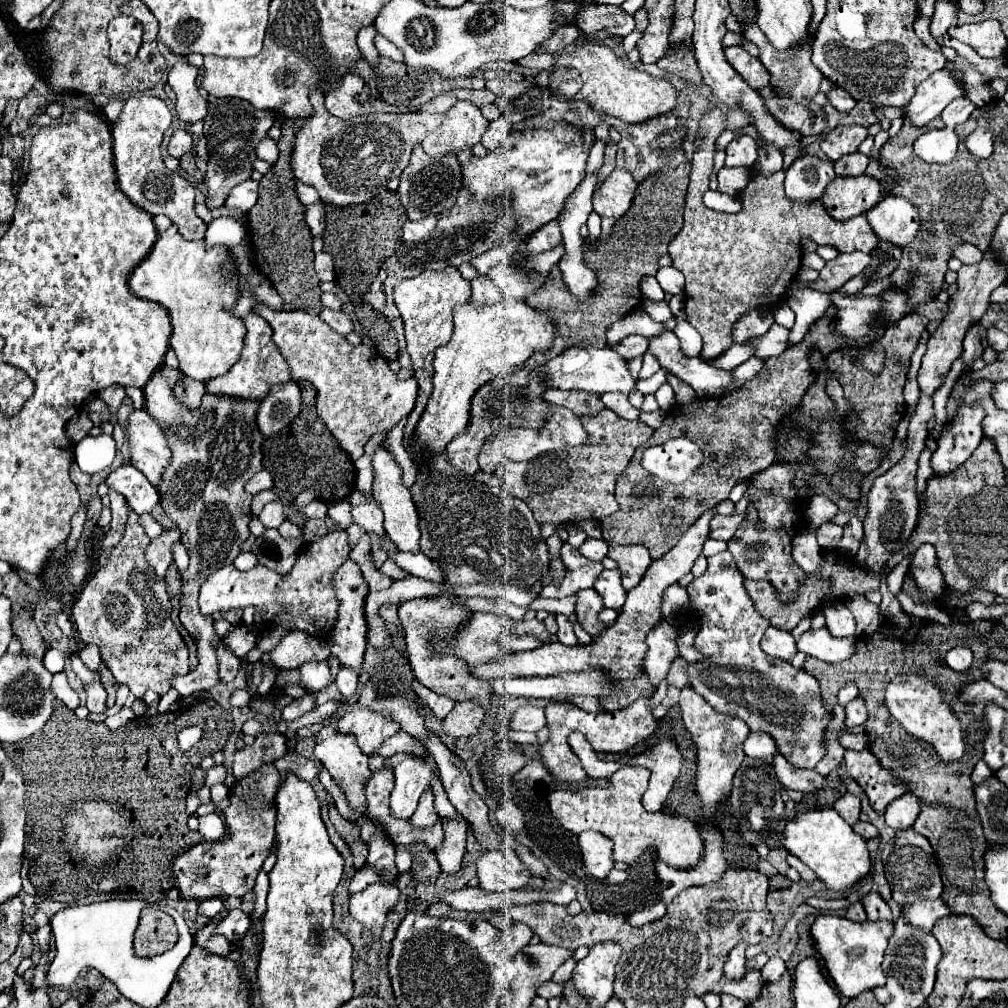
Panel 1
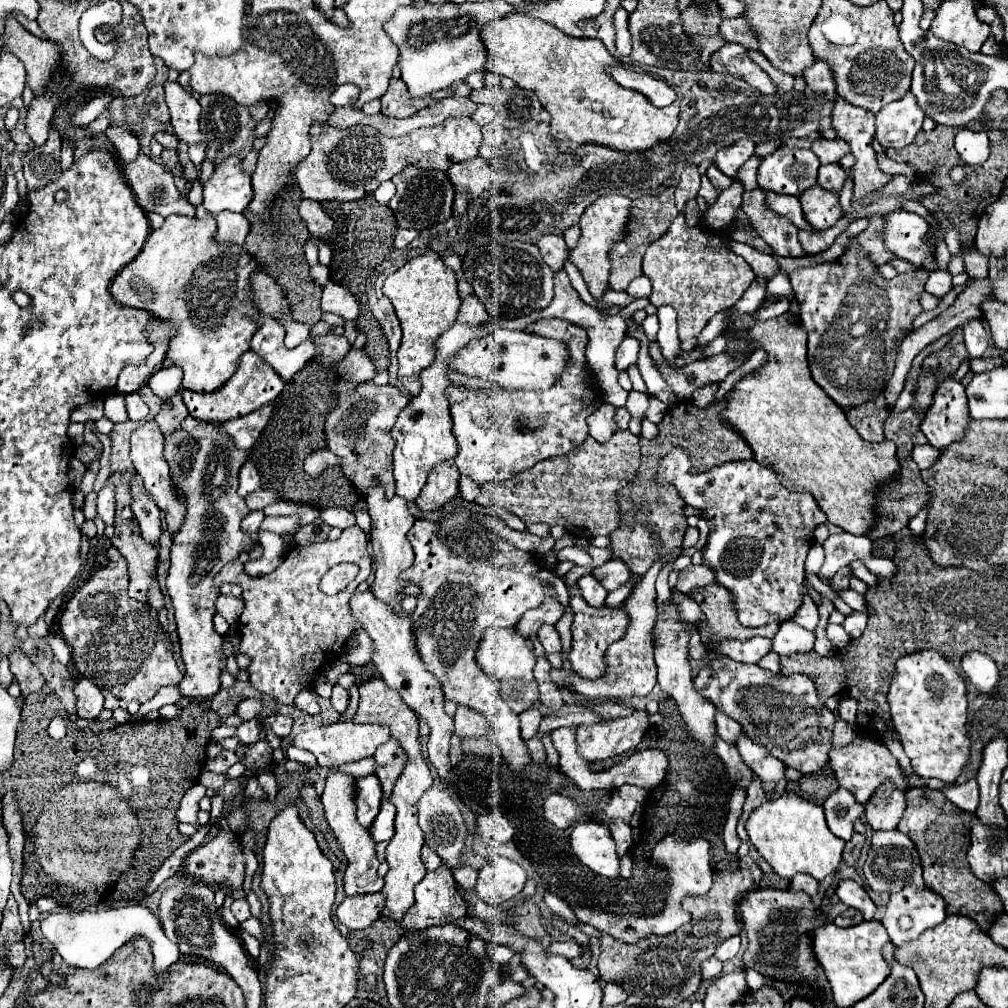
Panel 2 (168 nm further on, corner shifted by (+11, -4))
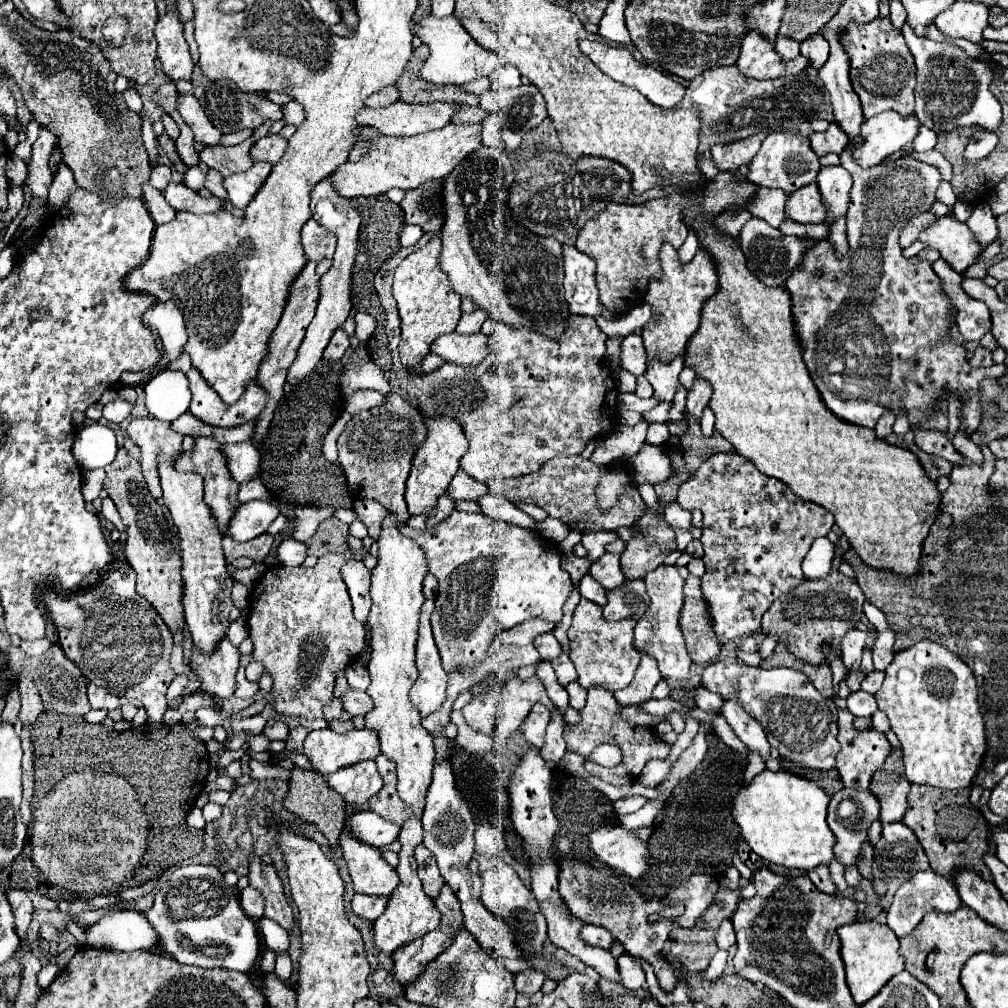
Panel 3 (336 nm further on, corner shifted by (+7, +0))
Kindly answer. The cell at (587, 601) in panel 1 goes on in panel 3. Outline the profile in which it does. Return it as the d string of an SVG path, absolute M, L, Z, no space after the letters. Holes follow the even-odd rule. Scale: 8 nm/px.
M580 599L572 625L568 629L570 637L570 659L578 671L578 683L584 689L590 689L592 685L604 685L608 691L620 691L632 683L636 667L640 663L640 655L632 647L632 633L634 633L636 621L622 619L616 623L610 623L602 617L602 607L594 605L592 601Z

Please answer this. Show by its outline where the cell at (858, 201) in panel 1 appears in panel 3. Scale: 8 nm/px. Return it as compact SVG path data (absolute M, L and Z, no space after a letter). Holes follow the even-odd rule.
M816 183L790 193L784 215L796 223L822 223L826 217L826 207L820 199Z

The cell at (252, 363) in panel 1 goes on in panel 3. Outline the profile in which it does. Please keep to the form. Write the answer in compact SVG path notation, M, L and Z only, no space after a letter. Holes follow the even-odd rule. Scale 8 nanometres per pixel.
M190 369L186 373L192 389L190 413L198 417L206 425L214 427L238 427L260 415L266 405L266 393L258 383L250 383L238 403L226 405L216 391L200 377L198 369Z

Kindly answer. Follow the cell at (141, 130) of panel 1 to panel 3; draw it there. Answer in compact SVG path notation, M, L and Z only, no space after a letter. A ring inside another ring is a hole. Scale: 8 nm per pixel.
M170 183L164 191L164 199L176 211L190 211L190 213L216 213L222 209L222 201L216 197L200 197L196 191L182 183Z

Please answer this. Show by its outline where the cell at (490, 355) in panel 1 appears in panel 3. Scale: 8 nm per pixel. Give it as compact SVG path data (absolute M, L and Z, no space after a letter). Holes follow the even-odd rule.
M424 419L428 427L428 437L422 443L422 447L416 451L416 457L412 461L412 471L406 483L406 503L410 515L432 515L432 509L436 509L436 499L444 495L448 489L452 477L456 475L458 461L468 449L468 441L460 429L460 425L452 419Z

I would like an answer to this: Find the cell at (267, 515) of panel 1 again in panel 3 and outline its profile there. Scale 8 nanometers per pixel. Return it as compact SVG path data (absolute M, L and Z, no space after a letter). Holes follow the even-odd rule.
M270 501L242 503L236 509L232 523L228 523L228 535L232 535L232 539L236 541L250 541L266 533L270 523L278 517L278 513L280 509Z

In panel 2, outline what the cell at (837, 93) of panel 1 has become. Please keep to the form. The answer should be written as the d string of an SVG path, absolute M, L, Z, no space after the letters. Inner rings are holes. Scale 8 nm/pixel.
M816 61L810 69L806 69L804 81L818 97L826 101L836 101L836 85L832 79L832 71L824 61Z

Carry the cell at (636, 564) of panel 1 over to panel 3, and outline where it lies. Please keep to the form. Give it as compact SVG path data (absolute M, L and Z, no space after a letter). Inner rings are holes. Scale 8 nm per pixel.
M604 553L600 559L596 559L590 567L590 575L604 587L614 589L620 587L626 579L620 569L620 555L616 553Z

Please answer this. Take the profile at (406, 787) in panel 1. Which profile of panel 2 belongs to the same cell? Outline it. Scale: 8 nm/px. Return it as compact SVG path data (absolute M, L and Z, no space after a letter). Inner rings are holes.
M384 797L380 813L378 813L376 821L370 827L370 835L376 843L392 839L392 835L394 835L394 817L396 817L396 807L392 805L390 797Z

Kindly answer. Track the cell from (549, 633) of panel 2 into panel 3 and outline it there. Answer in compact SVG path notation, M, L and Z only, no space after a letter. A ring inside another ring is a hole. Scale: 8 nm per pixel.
M542 633L540 637L536 637L534 647L540 653L540 661L552 661L554 657L558 657L562 653L554 633Z

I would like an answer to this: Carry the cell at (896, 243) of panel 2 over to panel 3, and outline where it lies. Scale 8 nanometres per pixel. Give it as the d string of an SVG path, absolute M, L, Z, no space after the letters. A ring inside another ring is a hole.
M940 217L920 235L920 239L928 247L938 249L942 259L946 259L958 273L964 273L982 255L982 247L978 245L974 233L966 223L960 223L954 217Z

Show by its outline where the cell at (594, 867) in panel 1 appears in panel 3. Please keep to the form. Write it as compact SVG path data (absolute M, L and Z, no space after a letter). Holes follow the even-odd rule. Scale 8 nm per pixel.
M600 827L590 833L592 853L604 861L608 867L628 875L642 877L650 869L650 851L648 843L636 837L634 831L622 827Z

